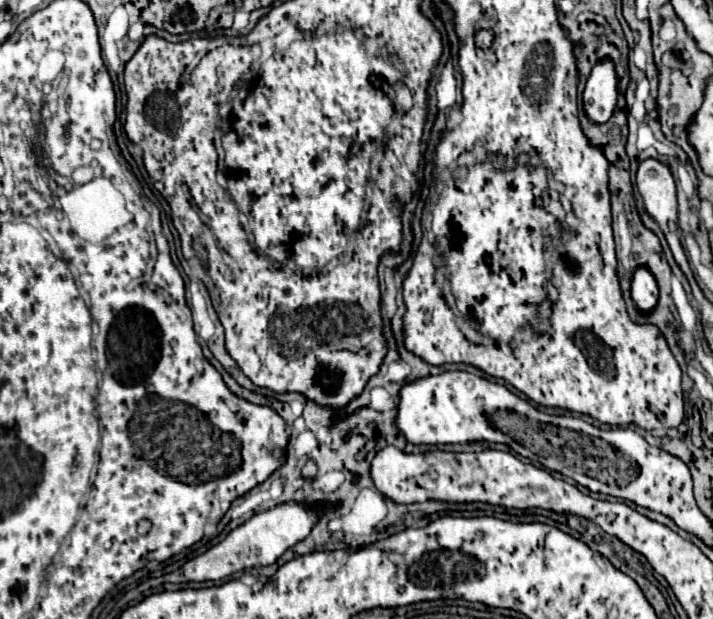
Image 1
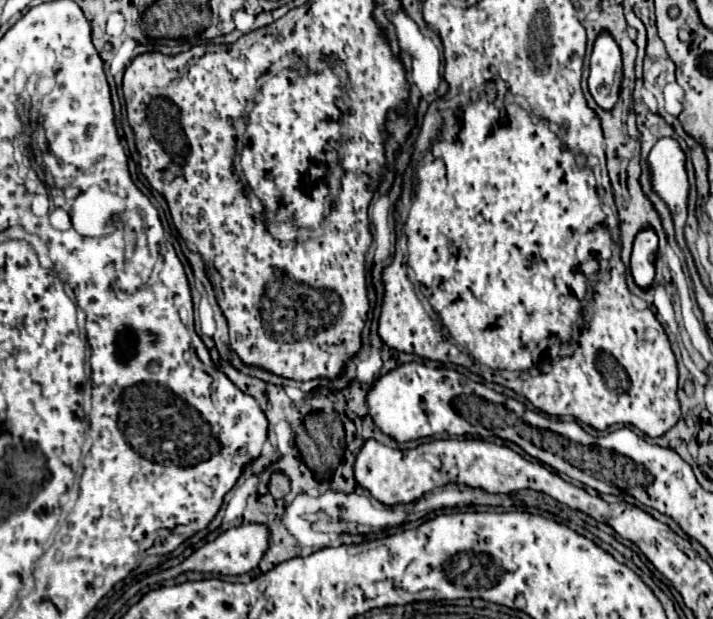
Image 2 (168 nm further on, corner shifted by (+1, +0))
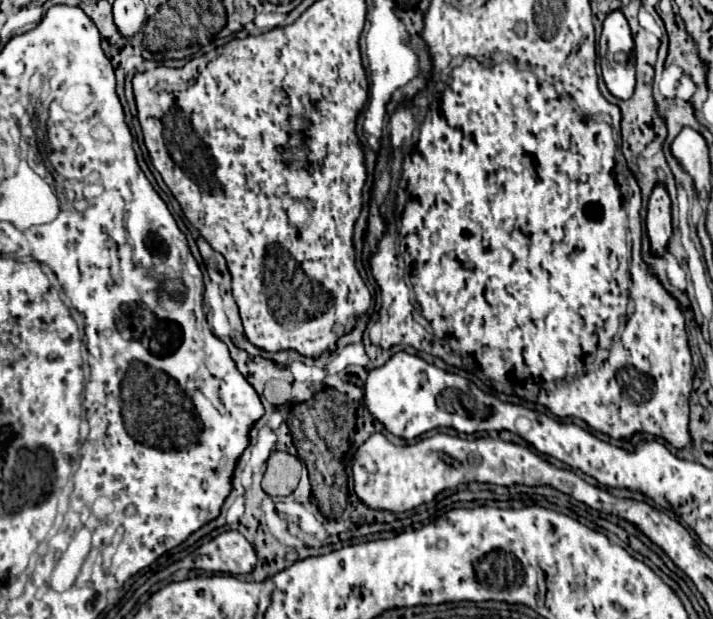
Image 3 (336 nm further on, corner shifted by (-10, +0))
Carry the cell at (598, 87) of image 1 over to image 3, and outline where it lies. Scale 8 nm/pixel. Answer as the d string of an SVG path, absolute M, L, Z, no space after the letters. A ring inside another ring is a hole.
M615 10L603 22L599 38L601 74L615 98L629 100L635 88L635 58L633 58L633 36L625 16Z

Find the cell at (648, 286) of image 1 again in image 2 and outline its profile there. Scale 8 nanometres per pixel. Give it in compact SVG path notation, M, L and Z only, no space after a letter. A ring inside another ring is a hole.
M644 228L636 234L632 250L632 276L640 288L650 288L654 282L654 260L658 250L658 236L652 228Z

